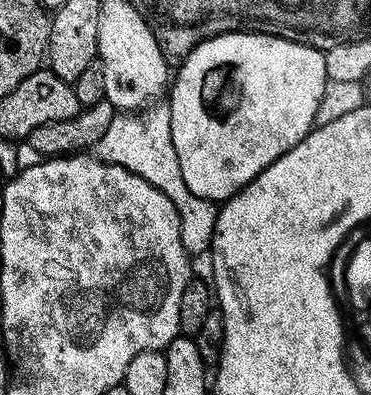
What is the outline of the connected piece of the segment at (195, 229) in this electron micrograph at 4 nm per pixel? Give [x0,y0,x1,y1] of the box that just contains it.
[96,102,216,253]

